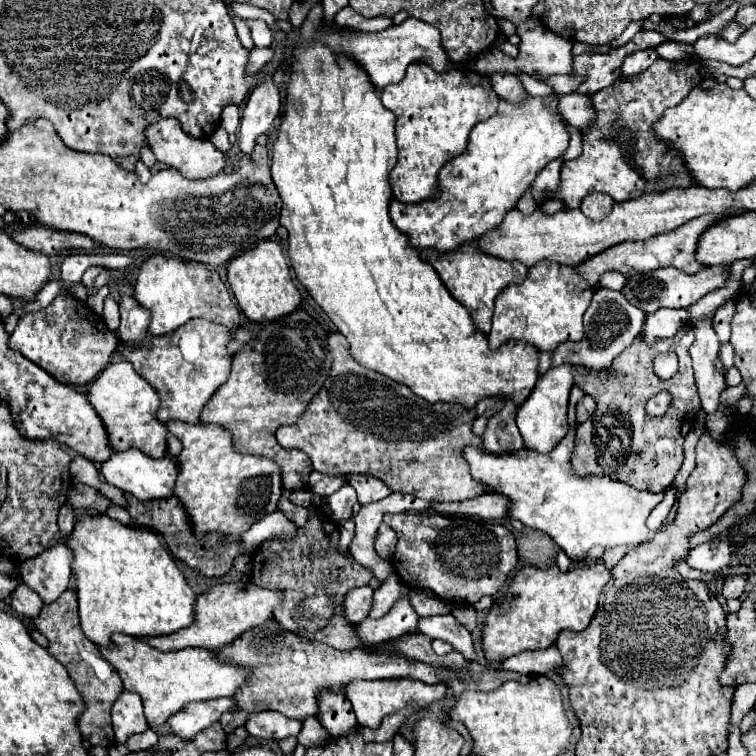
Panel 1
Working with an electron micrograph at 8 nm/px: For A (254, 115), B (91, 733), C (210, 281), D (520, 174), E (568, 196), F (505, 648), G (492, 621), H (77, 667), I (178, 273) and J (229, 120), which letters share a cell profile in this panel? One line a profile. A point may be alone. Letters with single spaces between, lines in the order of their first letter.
A
B H
C I
D
E
F G
J

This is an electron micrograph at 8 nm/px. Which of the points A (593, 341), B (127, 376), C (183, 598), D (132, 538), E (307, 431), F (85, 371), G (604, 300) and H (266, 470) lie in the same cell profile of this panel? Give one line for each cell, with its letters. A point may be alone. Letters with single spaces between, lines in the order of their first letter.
A G
B
C D
E
F
H

